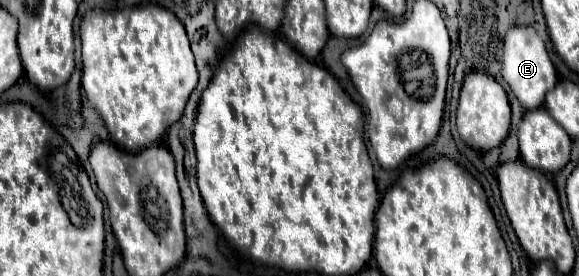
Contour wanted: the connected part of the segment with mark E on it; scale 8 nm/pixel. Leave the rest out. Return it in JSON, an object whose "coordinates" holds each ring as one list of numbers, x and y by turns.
{"coordinates":[[512,27,504,37,504,61,502,61,502,77,518,97,520,105,526,111,540,109,544,105,544,95,552,89,558,81,556,69,548,57,544,41,532,27]]}

